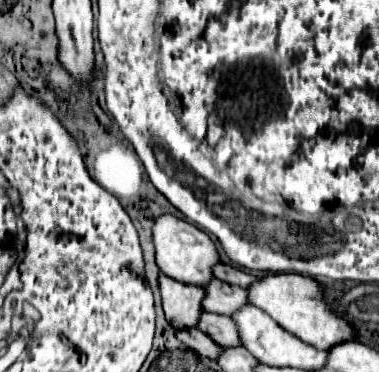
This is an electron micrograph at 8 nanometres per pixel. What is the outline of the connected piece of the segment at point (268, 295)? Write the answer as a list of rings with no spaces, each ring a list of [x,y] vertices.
[[[266,274],[258,278],[252,286],[248,286],[248,302],[260,310],[264,310],[276,324],[284,326],[288,332],[292,332],[296,338],[304,340],[306,344],[312,344],[314,348],[328,350],[334,344],[340,344],[344,340],[352,340],[354,326],[344,322],[336,312],[328,308],[328,304],[322,300],[322,290],[318,282],[314,282],[308,276],[300,274]]]

